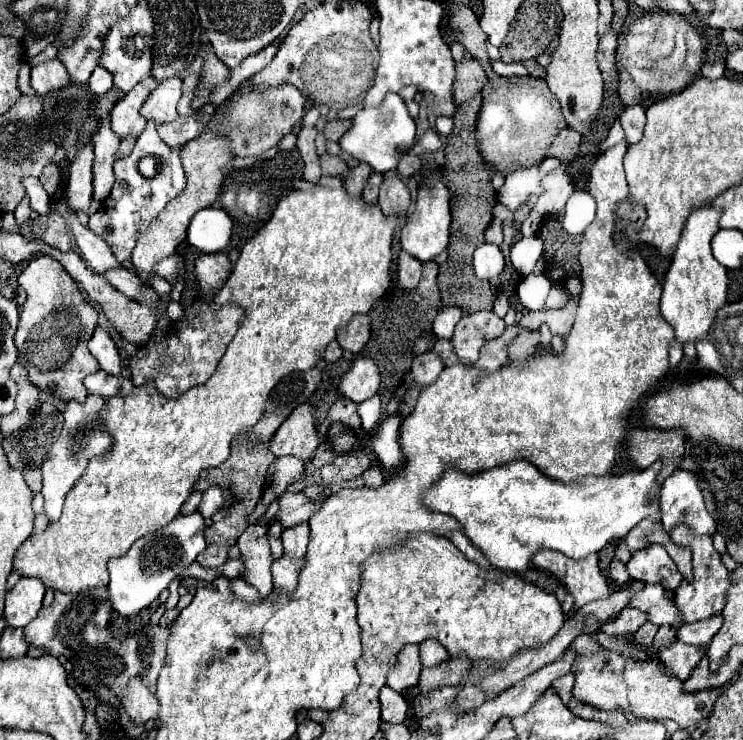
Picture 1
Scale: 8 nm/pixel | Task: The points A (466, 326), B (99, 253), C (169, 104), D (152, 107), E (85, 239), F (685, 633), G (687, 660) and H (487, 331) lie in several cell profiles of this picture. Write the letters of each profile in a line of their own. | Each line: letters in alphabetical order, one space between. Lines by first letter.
A H
B E
C D
F
G

